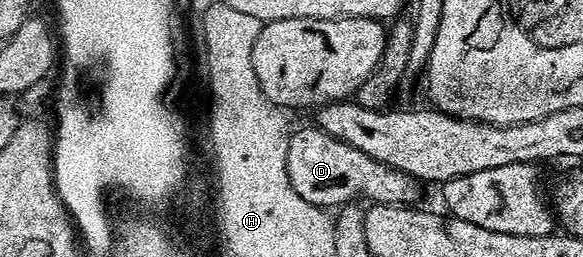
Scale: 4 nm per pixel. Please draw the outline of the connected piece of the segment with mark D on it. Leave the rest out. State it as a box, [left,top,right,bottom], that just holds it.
[286,126,421,210]

